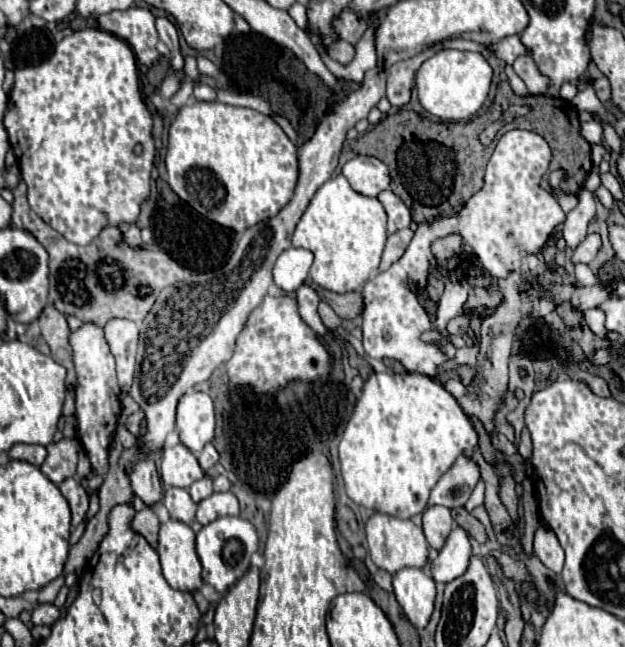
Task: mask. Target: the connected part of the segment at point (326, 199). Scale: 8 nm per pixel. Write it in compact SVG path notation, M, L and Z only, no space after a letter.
M338 174L318 188L310 206L302 214L292 244L314 254L310 278L314 284L344 294L360 290L376 274L386 244L386 212L378 198L354 192L348 180Z

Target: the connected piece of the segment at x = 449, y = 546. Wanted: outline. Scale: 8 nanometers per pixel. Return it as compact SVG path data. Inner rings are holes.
M456 526L450 532L438 558L432 562L432 578L436 582L444 582L444 584L452 582L454 578L458 578L466 572L470 556L472 556L470 536L462 526Z

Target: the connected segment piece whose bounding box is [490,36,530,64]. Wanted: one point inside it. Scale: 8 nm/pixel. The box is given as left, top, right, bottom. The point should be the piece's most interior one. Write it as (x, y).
(510, 48)

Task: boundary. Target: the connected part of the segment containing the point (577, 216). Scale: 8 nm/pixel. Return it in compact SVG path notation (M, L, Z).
M580 190L578 192L578 200L580 200L580 204L566 216L564 230L562 230L562 238L564 238L564 242L566 242L566 246L570 250L574 250L586 238L588 222L596 214L594 196L588 190Z

